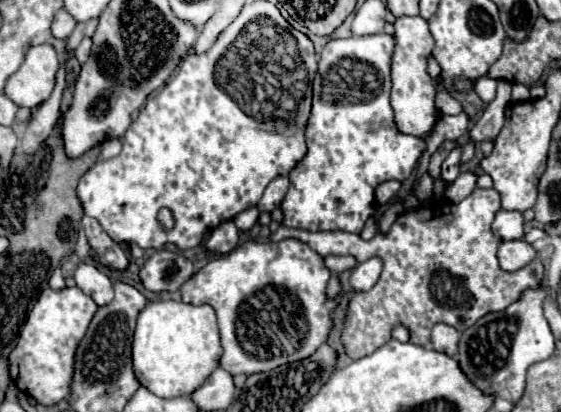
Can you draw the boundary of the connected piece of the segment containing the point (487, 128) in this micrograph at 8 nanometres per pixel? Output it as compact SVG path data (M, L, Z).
M499 81L497 97L487 105L485 113L477 121L477 125L469 131L471 141L493 141L503 127L503 111L511 101L511 83Z

